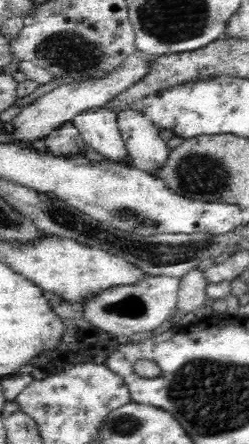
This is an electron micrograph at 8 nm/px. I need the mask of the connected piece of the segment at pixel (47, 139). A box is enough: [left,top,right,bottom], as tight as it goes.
[43,121,107,162]

